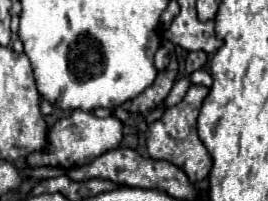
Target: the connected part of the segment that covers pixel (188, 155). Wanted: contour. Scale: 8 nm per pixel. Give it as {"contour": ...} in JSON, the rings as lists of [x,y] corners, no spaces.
{"contour":[[[191,85],[187,95],[183,97],[183,101],[173,105],[173,107],[167,107],[163,117],[159,121],[151,123],[147,129],[147,151],[149,151],[149,155],[153,159],[163,159],[163,161],[169,161],[169,163],[181,167],[187,173],[191,183],[205,179],[213,167],[213,159],[197,135],[197,115],[201,111],[201,105],[203,105],[203,99],[207,97],[207,93],[209,93],[207,87]]]}

